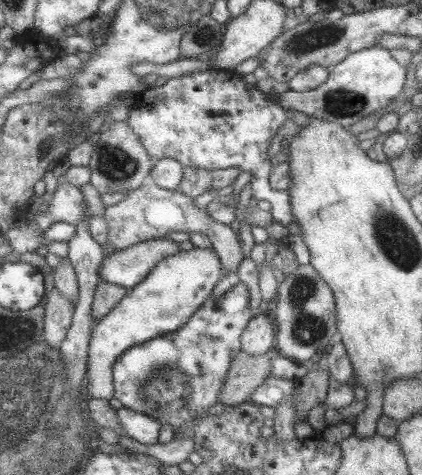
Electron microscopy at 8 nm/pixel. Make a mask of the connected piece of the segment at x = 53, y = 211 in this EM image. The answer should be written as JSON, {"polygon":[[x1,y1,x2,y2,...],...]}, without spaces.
{"polygon":[[59,180,48,208,44,212,36,211,30,216,30,222,36,223,43,231,55,222,70,223,75,227,83,215,83,208,85,204,80,189,67,181]]}

